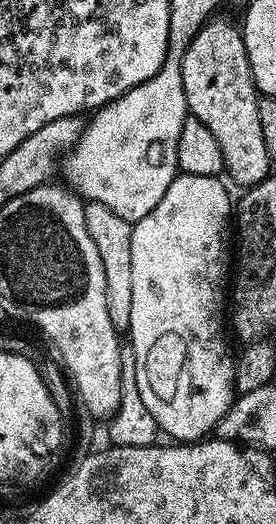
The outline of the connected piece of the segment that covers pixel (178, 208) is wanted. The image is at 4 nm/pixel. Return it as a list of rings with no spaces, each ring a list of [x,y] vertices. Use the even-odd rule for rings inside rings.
[[[186,173],[176,174],[175,180],[171,182],[169,185],[169,189],[165,191],[165,197],[161,197],[161,201],[157,201],[157,205],[154,207],[151,212],[146,215],[143,219],[138,220],[134,224],[134,227],[131,230],[131,252],[133,253],[133,273],[131,274],[131,288],[133,289],[133,305],[131,306],[131,325],[129,328],[129,336],[131,335],[131,347],[136,351],[137,354],[143,358],[143,375],[147,378],[147,388],[143,391],[143,402],[146,404],[148,408],[150,408],[153,413],[153,417],[157,421],[157,425],[159,426],[160,432],[165,436],[172,435],[172,440],[175,441],[199,441],[204,437],[210,436],[212,432],[216,430],[219,426],[219,422],[225,417],[225,413],[227,410],[231,408],[231,404],[233,400],[236,398],[237,392],[235,390],[235,359],[233,358],[233,354],[231,355],[231,347],[227,344],[227,339],[223,336],[223,323],[225,327],[225,315],[223,319],[223,295],[228,294],[229,291],[229,267],[227,271],[227,218],[232,218],[233,215],[233,195],[231,199],[231,195],[227,192],[228,184],[224,182],[222,183],[222,178],[216,177],[214,175],[188,175]]]

